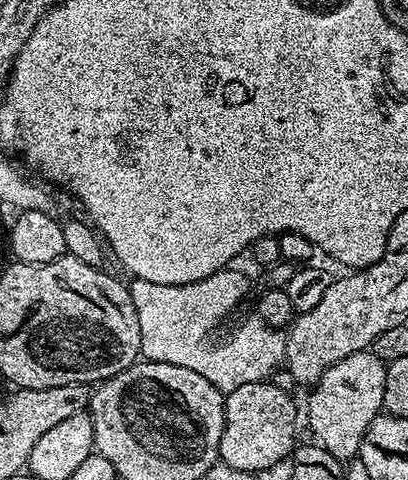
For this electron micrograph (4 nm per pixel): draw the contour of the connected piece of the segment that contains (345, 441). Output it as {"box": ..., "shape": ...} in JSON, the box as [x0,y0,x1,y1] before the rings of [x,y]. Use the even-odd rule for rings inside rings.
{"box":[307,349,386,462],"shape":[[[370,349],[360,350],[332,365],[312,389],[314,391],[307,404],[307,418],[316,436],[314,439],[342,462],[350,461],[360,453],[366,428],[384,409],[386,365]]]}

